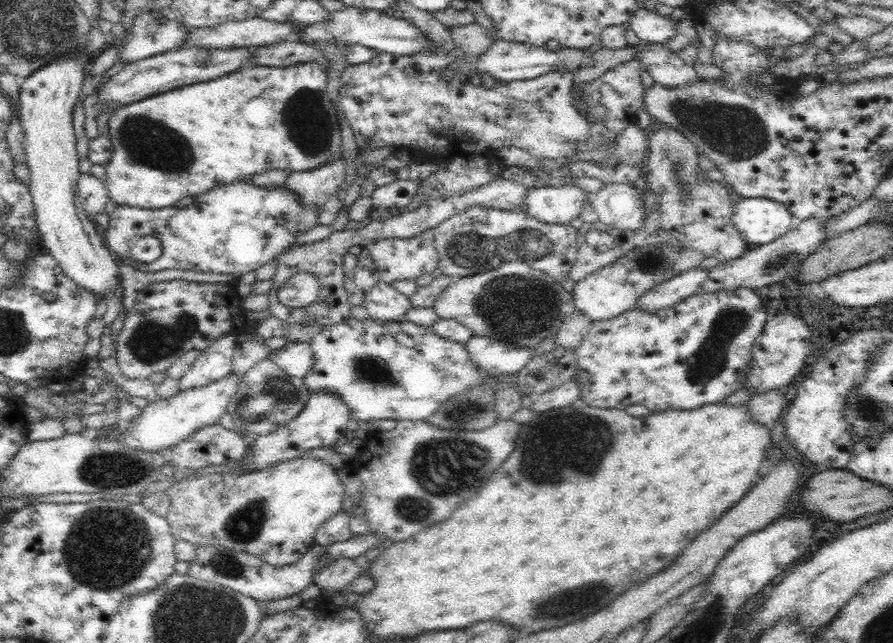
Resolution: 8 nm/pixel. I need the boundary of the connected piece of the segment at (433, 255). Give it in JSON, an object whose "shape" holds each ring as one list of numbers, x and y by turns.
{"shape":[[434,229,422,231,420,234,408,239,379,238,365,246,370,260,379,270,381,281,391,285,392,282,400,280,415,281,422,274,431,273,436,270,439,263,439,256,434,246]]}

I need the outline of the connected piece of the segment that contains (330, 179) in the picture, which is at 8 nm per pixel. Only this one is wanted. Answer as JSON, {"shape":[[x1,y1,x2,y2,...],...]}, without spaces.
{"shape":[[343,154,317,167,296,171,285,180,286,187,299,196,303,204,315,204,322,209,332,191,342,182,348,168]]}

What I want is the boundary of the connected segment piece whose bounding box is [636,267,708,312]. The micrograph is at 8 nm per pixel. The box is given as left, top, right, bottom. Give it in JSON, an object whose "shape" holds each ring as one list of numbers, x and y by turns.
{"shape":[[696,267,672,276,666,282,648,290,636,308,650,311,674,306,681,300,698,293,698,288,708,280,708,269]]}

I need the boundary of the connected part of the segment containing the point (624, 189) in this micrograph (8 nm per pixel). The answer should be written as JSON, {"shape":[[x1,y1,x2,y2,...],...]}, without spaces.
{"shape":[[606,183,590,202,602,224,618,230,643,228,646,208,638,188,622,183]]}

